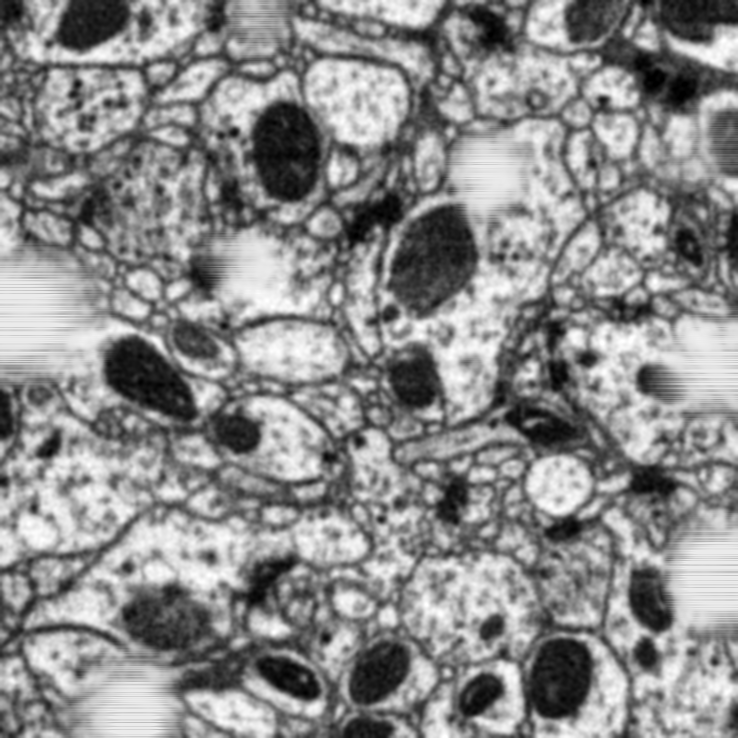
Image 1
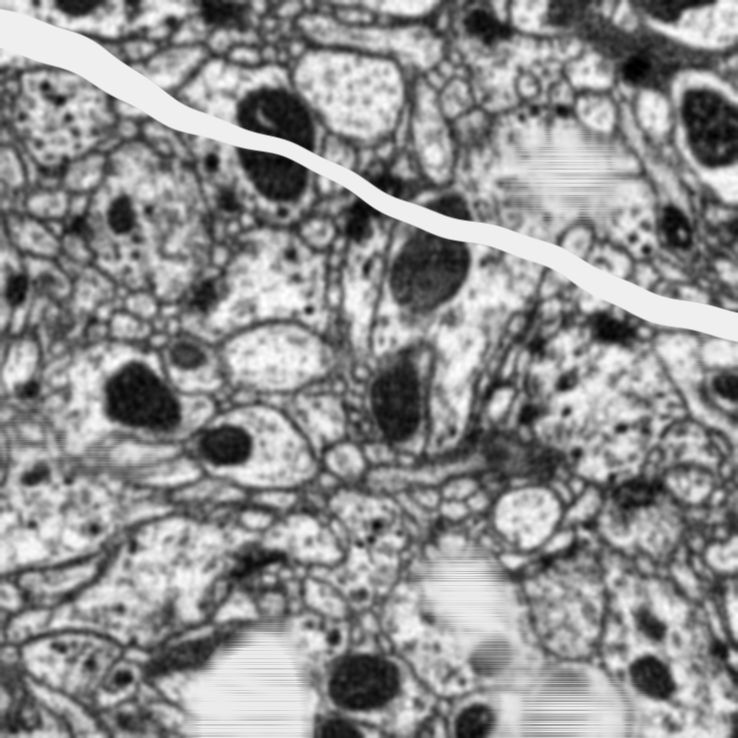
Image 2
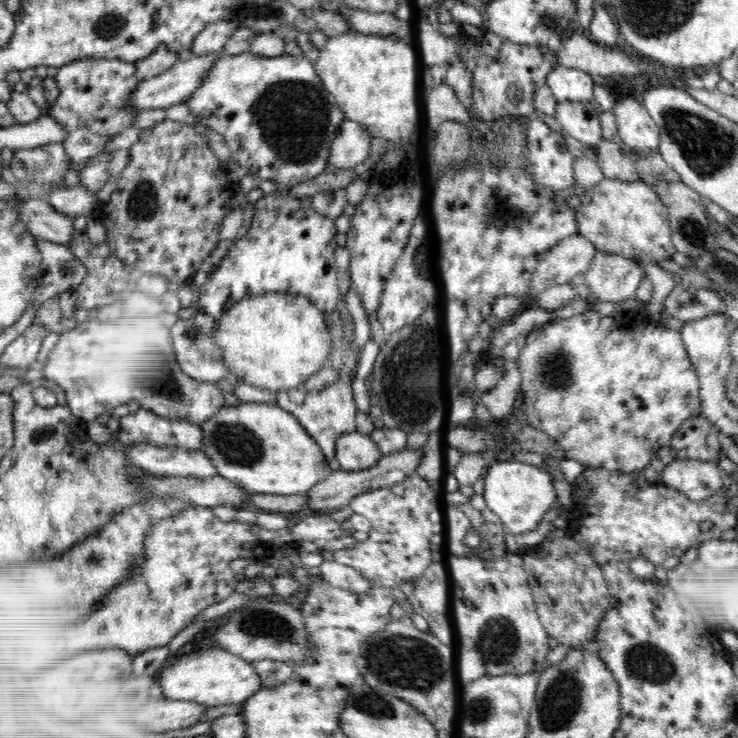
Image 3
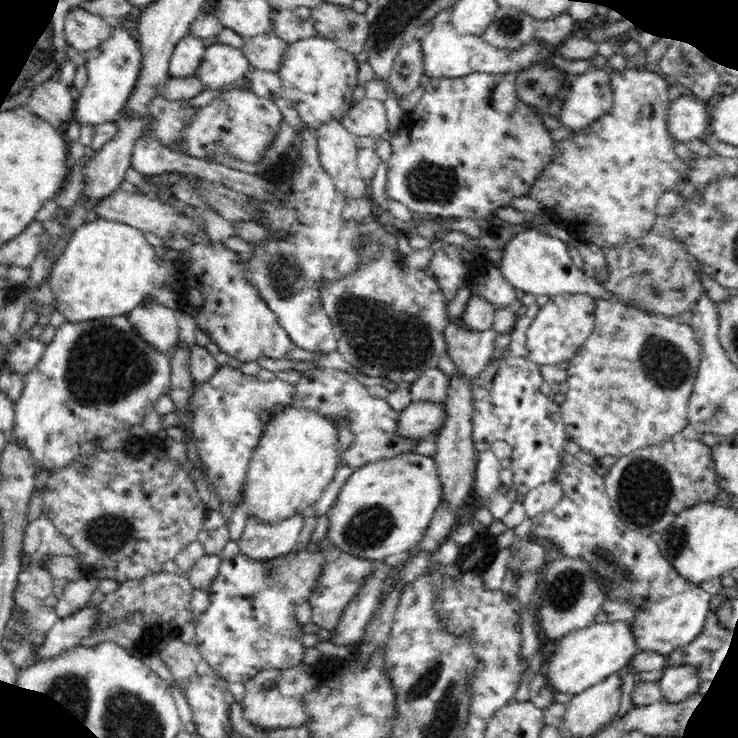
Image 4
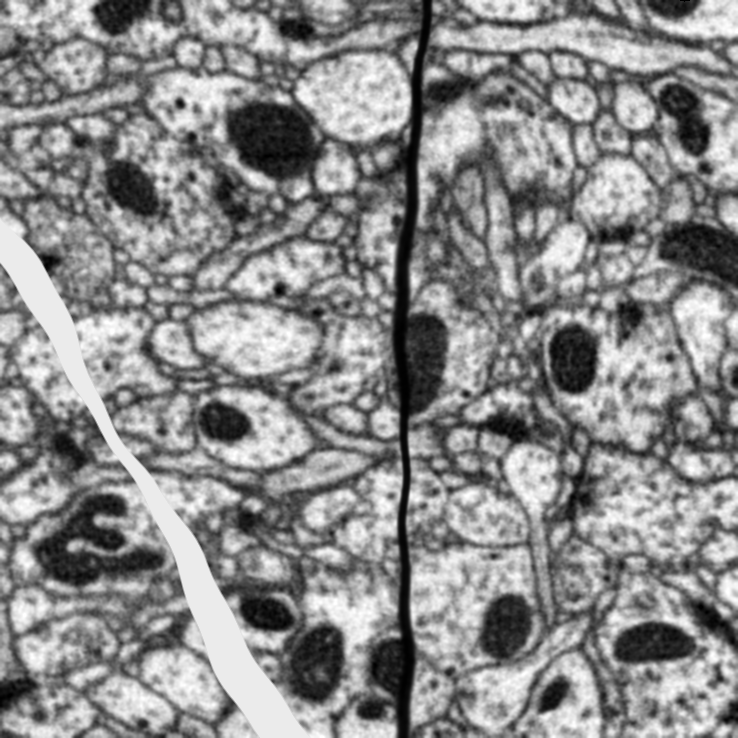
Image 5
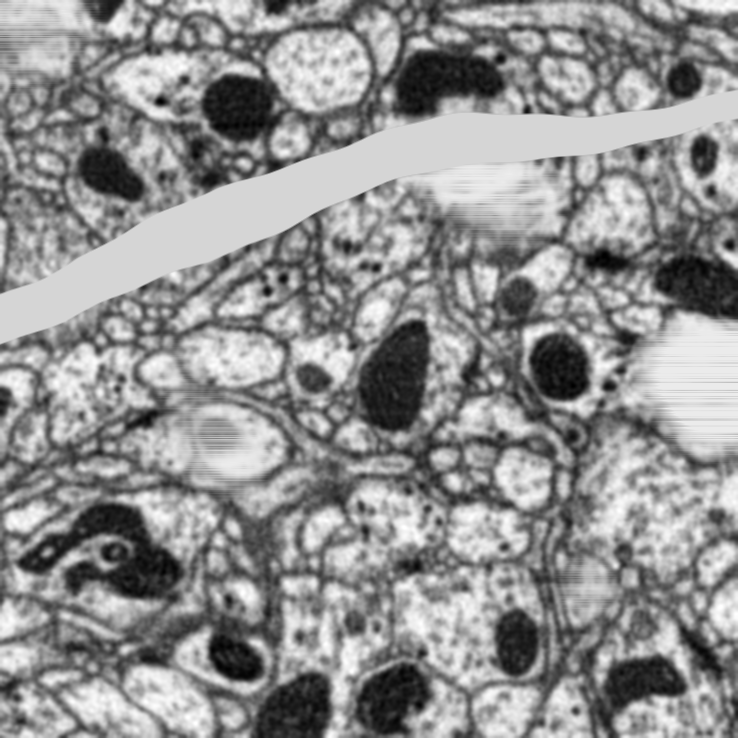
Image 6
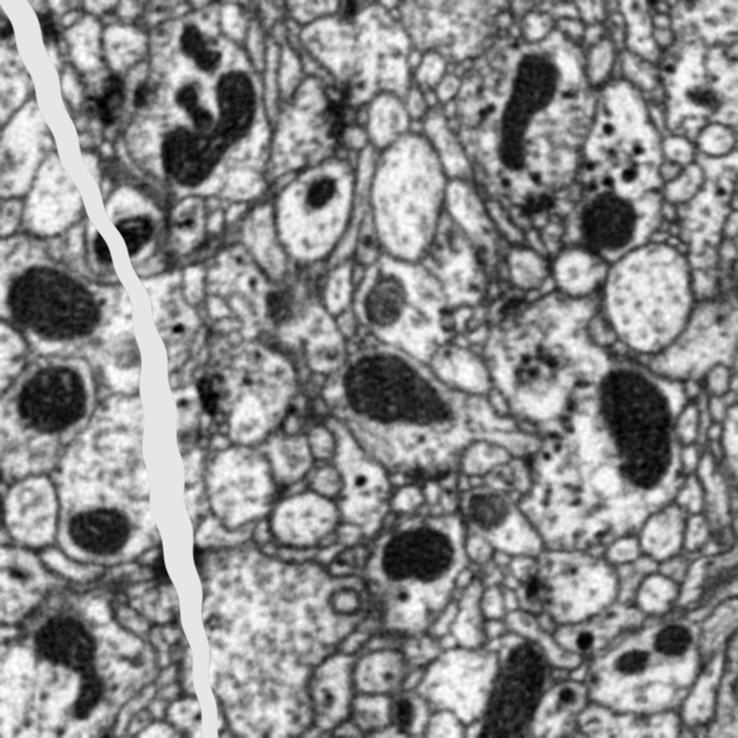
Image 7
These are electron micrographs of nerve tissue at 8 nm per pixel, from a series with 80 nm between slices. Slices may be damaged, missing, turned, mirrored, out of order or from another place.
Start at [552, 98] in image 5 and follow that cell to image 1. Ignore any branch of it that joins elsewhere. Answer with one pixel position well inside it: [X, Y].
[619, 130]

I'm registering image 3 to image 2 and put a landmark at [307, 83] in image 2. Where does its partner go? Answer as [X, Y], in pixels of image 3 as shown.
[333, 73]

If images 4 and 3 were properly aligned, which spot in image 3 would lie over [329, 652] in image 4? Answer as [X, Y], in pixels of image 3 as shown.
[94, 440]

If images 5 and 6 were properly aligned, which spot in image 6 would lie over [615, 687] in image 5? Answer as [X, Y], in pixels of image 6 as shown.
[611, 722]

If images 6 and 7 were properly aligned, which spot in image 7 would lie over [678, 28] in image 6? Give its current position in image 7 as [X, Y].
[722, 633]

